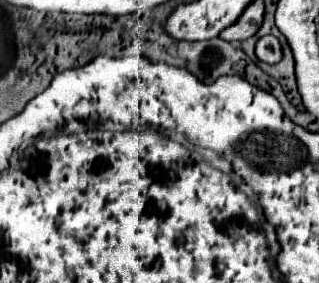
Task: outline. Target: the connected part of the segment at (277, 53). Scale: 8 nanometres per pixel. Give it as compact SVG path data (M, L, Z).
M264 35L256 41L256 57L264 63L278 63L282 59L280 43L274 35Z

